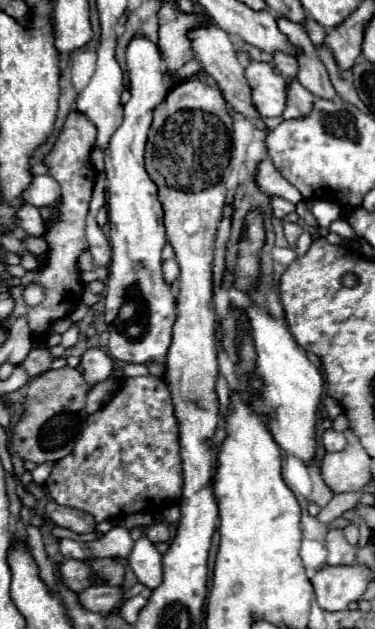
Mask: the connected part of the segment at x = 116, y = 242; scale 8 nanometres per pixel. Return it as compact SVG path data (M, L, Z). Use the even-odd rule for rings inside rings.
M134 36L128 42L126 70L130 78L130 100L124 106L120 128L112 134L108 148L104 150L104 172L108 176L108 238L112 246L110 278L104 296L104 322L110 332L108 352L114 360L126 364L150 364L166 360L172 342L172 326L176 322L176 300L170 284L162 276L160 260L162 246L166 244L162 222L164 212L158 200L158 188L144 168L144 148L152 124L152 112L166 98L168 88L164 86L162 56L158 54L156 44L146 36Z

